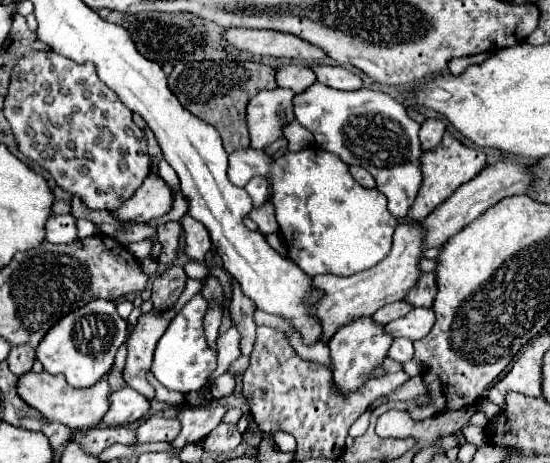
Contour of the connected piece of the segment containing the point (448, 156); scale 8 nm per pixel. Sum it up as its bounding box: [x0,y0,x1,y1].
[407,132,487,220]

